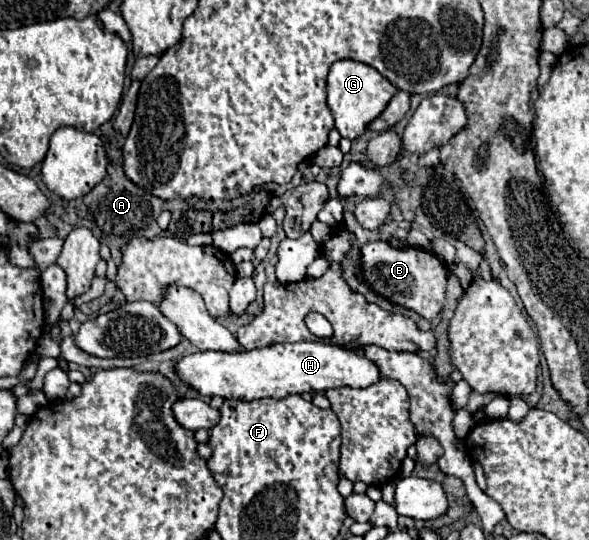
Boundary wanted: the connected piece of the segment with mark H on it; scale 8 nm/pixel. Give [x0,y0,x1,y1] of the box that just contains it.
[177,342,379,400]

